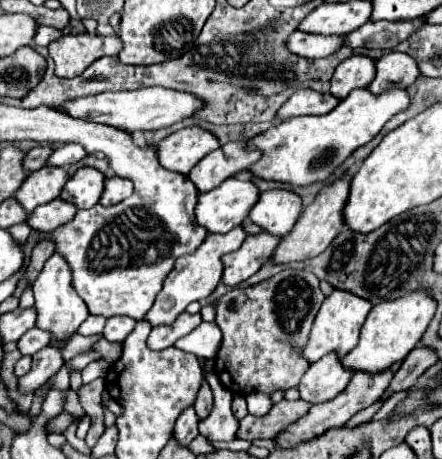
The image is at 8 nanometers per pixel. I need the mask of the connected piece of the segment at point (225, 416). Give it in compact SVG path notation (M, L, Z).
M204 371L204 375L214 393L214 409L204 421L200 421L200 435L204 435L208 441L234 441L238 419L230 411L232 393L222 387L216 373Z

